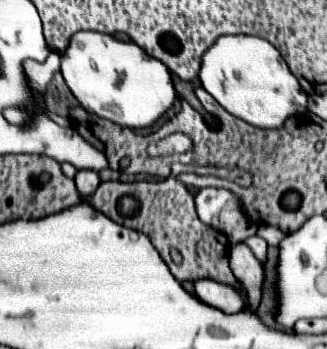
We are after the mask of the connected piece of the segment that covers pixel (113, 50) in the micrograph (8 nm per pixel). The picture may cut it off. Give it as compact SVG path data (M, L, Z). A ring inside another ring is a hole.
M77 31L69 41L69 47L61 55L61 73L65 77L65 83L69 85L69 89L81 103L81 107L85 107L87 111L91 111L103 119L109 119L113 123L119 123L119 125L131 127L131 129L153 125L177 99L171 71L167 69L167 65L163 65L159 59L147 55L135 43L119 41L107 33Z

